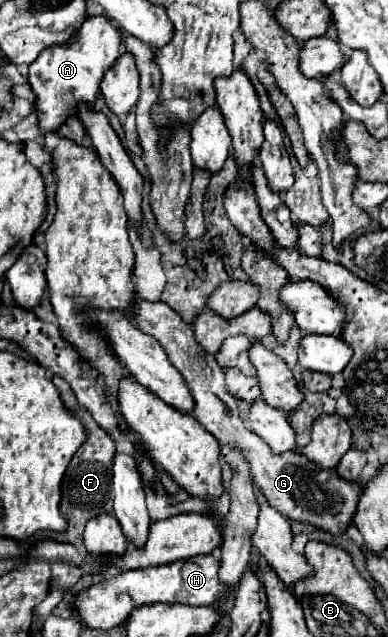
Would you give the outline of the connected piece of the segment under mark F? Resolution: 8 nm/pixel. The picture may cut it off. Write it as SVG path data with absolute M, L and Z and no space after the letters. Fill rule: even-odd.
M53 377L55 387L61 393L61 399L67 403L69 411L85 425L87 439L81 449L73 455L67 473L63 477L63 499L61 499L61 513L63 517L69 519L69 529L65 533L53 533L47 535L49 539L57 539L63 543L73 543L75 547L83 547L83 527L89 519L97 517L101 513L111 513L113 511L113 455L115 455L115 441L99 427L99 423L77 403L77 397L73 397L73 391L69 383L61 377Z

